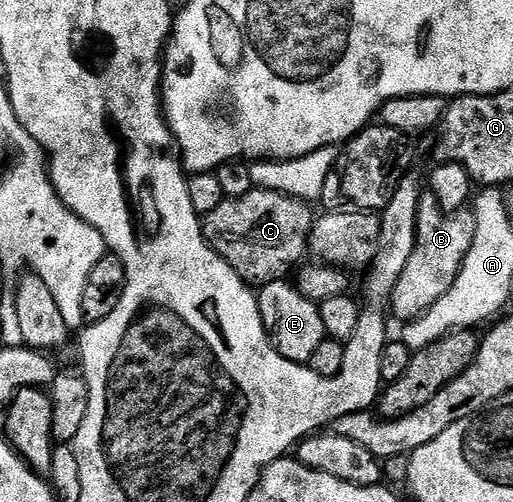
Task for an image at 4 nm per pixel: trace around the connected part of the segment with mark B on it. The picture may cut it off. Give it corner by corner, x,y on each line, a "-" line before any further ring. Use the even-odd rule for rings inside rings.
431,193
422,194
417,214
417,236
415,237
415,253
411,253
411,261
407,261
407,269
403,269
403,277
393,290
391,311
401,321
412,321
425,315
451,289
455,283
463,261
475,241
475,217
472,210
444,211
435,201

